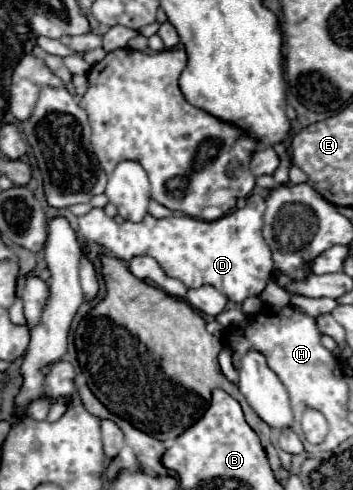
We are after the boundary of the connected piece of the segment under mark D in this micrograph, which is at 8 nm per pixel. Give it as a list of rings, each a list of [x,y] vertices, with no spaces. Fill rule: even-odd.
[[[252,193],[244,209],[236,209],[216,221],[202,221],[186,215],[172,215],[166,219],[146,215],[140,223],[124,221],[118,225],[104,209],[92,209],[88,215],[78,217],[78,225],[84,241],[98,243],[116,259],[130,261],[136,255],[150,255],[170,277],[180,279],[186,287],[212,285],[230,301],[242,303],[246,297],[256,297],[274,275],[272,253],[262,237],[264,209],[264,197]]]

